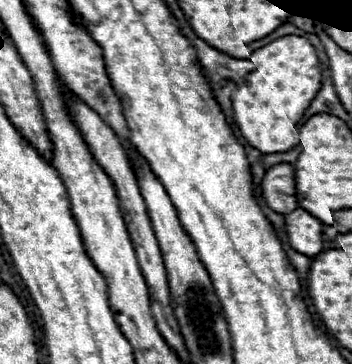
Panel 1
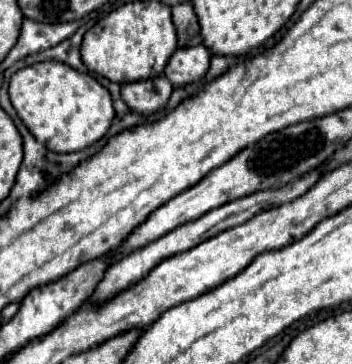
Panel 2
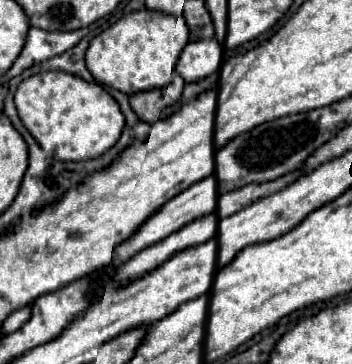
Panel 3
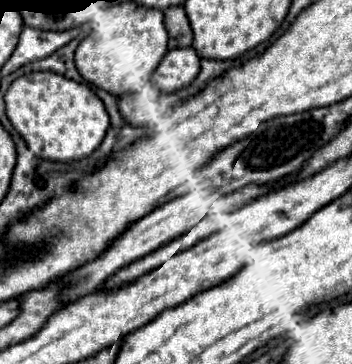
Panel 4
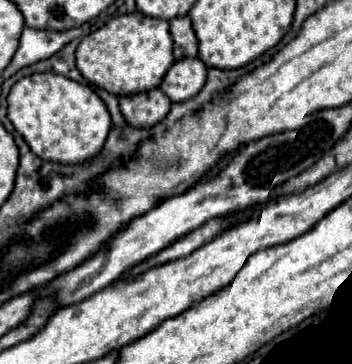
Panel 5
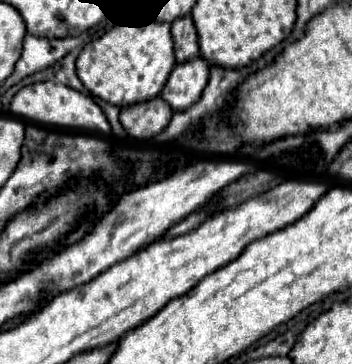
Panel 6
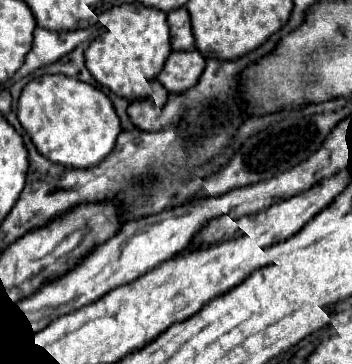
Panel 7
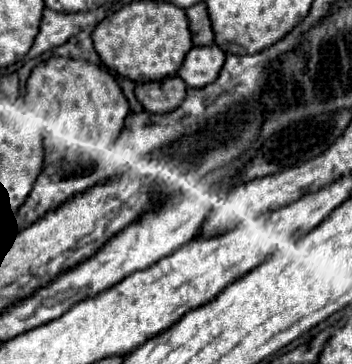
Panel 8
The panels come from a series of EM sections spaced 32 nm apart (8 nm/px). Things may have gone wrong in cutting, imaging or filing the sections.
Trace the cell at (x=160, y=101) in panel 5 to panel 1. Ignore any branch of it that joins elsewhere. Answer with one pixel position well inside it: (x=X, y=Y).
(x=278, y=182)

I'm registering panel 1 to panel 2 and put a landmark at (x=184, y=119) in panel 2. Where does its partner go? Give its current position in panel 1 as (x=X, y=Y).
(x=248, y=222)

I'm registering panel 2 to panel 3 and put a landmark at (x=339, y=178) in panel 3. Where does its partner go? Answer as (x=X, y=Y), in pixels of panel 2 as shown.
(x=350, y=186)

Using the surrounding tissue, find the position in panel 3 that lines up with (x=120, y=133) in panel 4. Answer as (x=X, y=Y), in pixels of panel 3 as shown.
(x=136, y=133)

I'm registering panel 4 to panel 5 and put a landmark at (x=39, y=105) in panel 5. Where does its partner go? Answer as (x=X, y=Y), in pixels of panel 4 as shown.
(x=37, y=105)

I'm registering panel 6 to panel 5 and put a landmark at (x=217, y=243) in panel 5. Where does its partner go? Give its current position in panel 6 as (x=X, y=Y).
(x=222, y=218)

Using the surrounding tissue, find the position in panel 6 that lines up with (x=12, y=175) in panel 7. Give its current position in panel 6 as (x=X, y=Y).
(x=8, y=146)

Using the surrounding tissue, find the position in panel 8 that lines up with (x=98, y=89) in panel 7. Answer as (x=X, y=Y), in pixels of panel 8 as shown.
(x=106, y=70)

